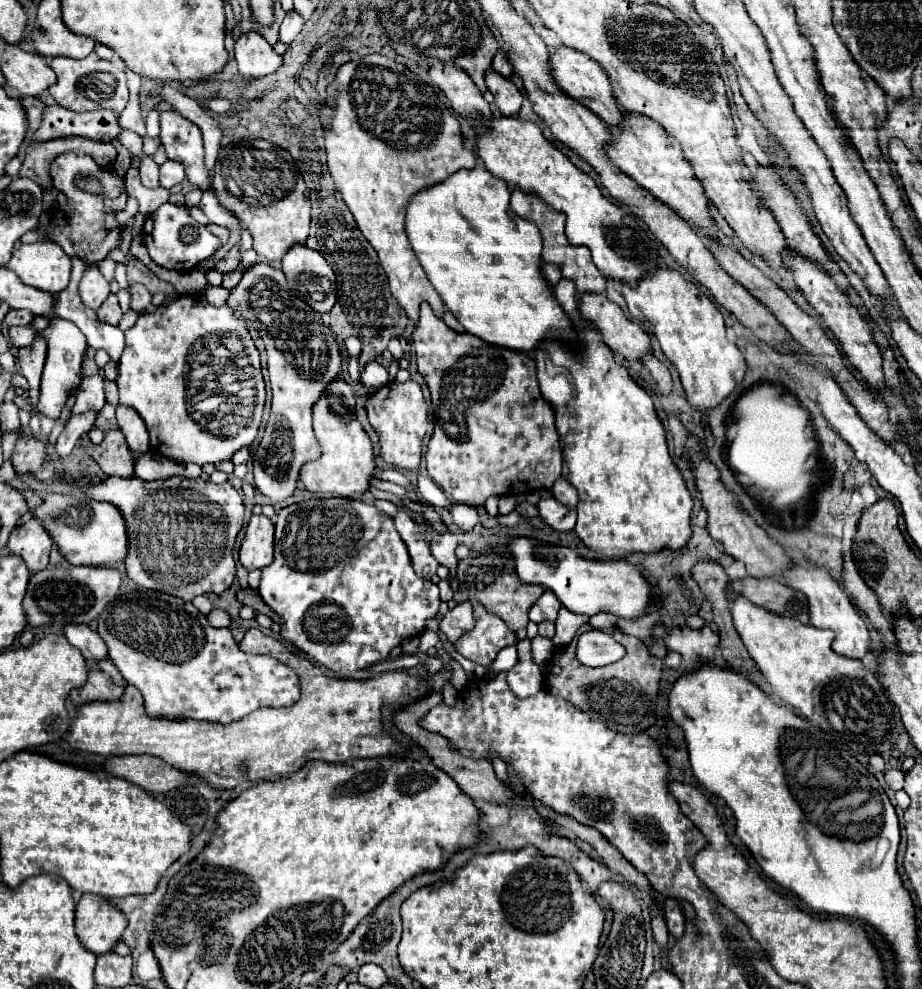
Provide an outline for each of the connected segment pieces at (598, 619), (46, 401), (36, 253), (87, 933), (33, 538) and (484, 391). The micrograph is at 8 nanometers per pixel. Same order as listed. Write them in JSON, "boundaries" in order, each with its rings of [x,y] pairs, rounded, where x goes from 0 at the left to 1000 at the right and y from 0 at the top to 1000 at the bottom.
{"boundaries":[[[[646,621],[646,623],[642,623],[640,627],[638,627],[638,631],[642,633],[642,635],[649,635],[649,637],[655,637],[655,635],[666,635],[668,633],[668,623],[664,623],[664,621]]],[[[56,320],[54,328],[50,334],[43,336],[43,340],[52,348],[52,358],[50,358],[50,368],[48,368],[48,378],[46,378],[46,390],[43,390],[43,406],[41,415],[54,424],[63,424],[74,404],[74,396],[78,398],[87,386],[89,386],[89,364],[93,358],[93,342],[80,328]]],[[[61,245],[24,247],[7,271],[17,275],[26,287],[54,297],[72,293],[76,283],[76,259]]],[[[91,904],[82,914],[82,946],[104,967],[117,965],[137,940],[137,926],[115,908]]],[[[30,526],[24,532],[20,532],[9,546],[9,556],[15,562],[22,562],[33,578],[48,576],[52,572],[52,562],[56,556],[56,544],[46,534],[41,526]]],[[[458,305],[456,309],[456,322],[447,342],[453,360],[453,376],[466,392],[471,415],[471,439],[462,455],[464,481],[484,497],[484,502],[501,510],[523,512],[534,499],[544,502],[597,495],[610,481],[610,453],[601,429],[601,411],[584,396],[579,362],[570,356],[529,348],[508,336],[492,336],[469,315],[464,305]]]]}

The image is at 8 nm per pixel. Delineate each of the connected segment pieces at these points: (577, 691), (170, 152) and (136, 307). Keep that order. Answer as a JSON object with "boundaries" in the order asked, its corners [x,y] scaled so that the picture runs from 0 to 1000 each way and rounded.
{"boundaries":[[[[670,635],[662,637],[666,641],[668,649],[672,649],[679,655],[679,663],[672,665],[666,671],[653,673],[653,675],[638,675],[625,667],[625,649],[623,645],[616,653],[612,653],[614,659],[603,657],[597,665],[597,669],[590,675],[590,698],[599,704],[610,704],[625,716],[631,716],[640,720],[642,726],[651,726],[662,738],[675,740],[675,742],[688,742],[696,740],[705,734],[703,726],[707,720],[707,712],[714,704],[714,688],[718,681],[718,667],[709,665],[701,651],[688,643],[681,643],[672,639]]],[[[189,111],[174,113],[174,144],[184,162],[193,162],[202,170],[202,180],[215,188],[226,190],[226,174],[221,168],[219,133],[213,125]]],[[[152,287],[143,289],[143,291],[141,291],[141,297],[143,297],[141,309],[143,309],[143,313],[150,315],[150,317],[154,317],[154,315],[158,313],[158,309],[165,305],[165,297],[163,297],[156,289],[152,289]]]]}

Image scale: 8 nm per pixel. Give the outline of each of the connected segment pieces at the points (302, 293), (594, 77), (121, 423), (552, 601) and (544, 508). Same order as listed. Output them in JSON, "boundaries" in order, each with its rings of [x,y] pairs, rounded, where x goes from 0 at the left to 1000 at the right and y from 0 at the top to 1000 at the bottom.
{"boundaries":[[[[319,247],[306,261],[306,275],[323,301],[347,317],[358,315],[364,305],[364,287],[362,275],[347,255]]],[[[603,47],[601,53],[597,55],[594,59],[594,65],[597,65],[597,73],[599,73],[599,79],[603,81],[603,85],[623,101],[627,101],[629,105],[633,105],[636,109],[640,109],[649,119],[653,119],[657,125],[662,127],[668,127],[672,125],[672,107],[670,103],[666,101],[666,95],[664,95],[664,89],[662,89],[662,83],[657,81],[657,73],[653,73],[653,67],[649,63],[644,63],[640,57],[623,51],[623,49],[616,49],[616,47]]],[[[128,411],[126,413],[126,425],[128,433],[132,435],[139,451],[143,457],[161,457],[161,437],[154,429],[154,423],[145,417],[145,413]]],[[[592,597],[592,599],[586,603],[586,607],[575,615],[575,627],[581,629],[581,631],[584,631],[584,629],[590,629],[590,627],[601,629],[607,615],[610,615],[607,607],[605,607],[597,597]]],[[[588,504],[584,508],[584,516],[586,524],[603,538],[616,538],[625,530],[625,518],[620,514],[610,514],[610,510],[605,510],[601,504]]]]}

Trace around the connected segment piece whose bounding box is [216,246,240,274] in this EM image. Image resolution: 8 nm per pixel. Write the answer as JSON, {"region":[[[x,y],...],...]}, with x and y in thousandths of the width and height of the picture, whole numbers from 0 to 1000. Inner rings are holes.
{"region":[[[254,249],[239,265],[234,265],[234,273],[236,273],[239,277],[247,277],[247,275],[256,273],[256,271],[258,271],[258,259],[260,259],[258,249]]]}

